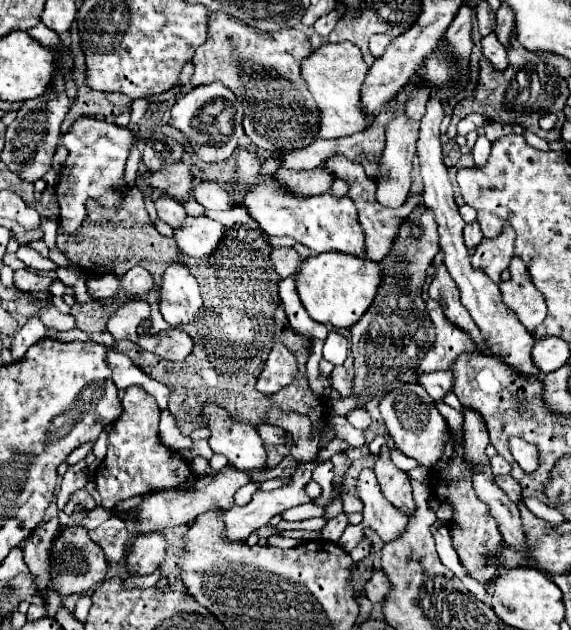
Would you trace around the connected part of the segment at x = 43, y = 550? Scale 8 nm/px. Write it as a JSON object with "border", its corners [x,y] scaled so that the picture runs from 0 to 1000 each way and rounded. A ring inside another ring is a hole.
{"border":[[[88,824],[84,830],[74,830],[63,837],[63,843],[56,843],[56,849],[42,859],[42,890],[49,897],[49,903],[63,913],[67,925],[63,932],[70,935],[70,944],[81,951],[81,932],[84,932],[84,871],[88,862],[98,849],[98,840],[105,837],[102,824]]]}

